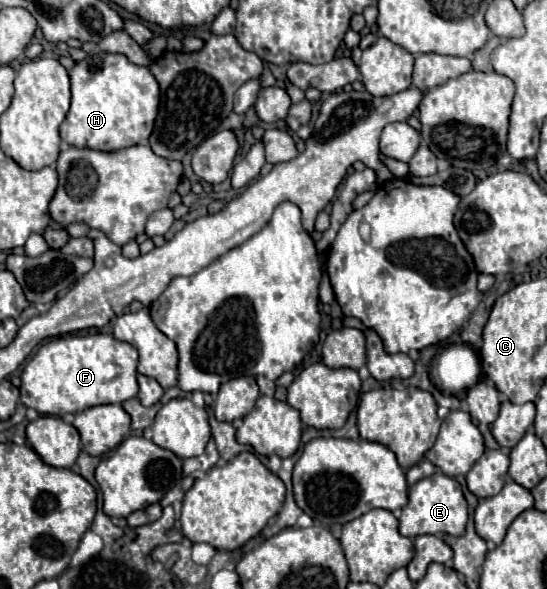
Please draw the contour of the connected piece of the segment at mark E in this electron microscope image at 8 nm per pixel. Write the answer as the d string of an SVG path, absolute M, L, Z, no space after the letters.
M438 471L412 485L408 495L408 505L402 509L400 515L400 533L404 537L418 537L426 533L462 535L466 531L466 523L468 523L468 503L464 499L460 483Z

